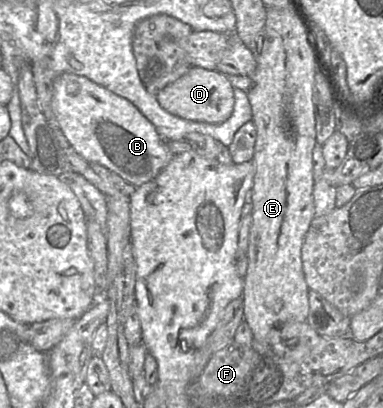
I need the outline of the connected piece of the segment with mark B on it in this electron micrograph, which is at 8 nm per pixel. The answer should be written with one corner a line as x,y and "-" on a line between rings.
58,75
53,81
52,108
62,133
78,155
115,173
134,187
154,179
173,158
166,145
168,140
159,136
153,124
130,101
84,76

